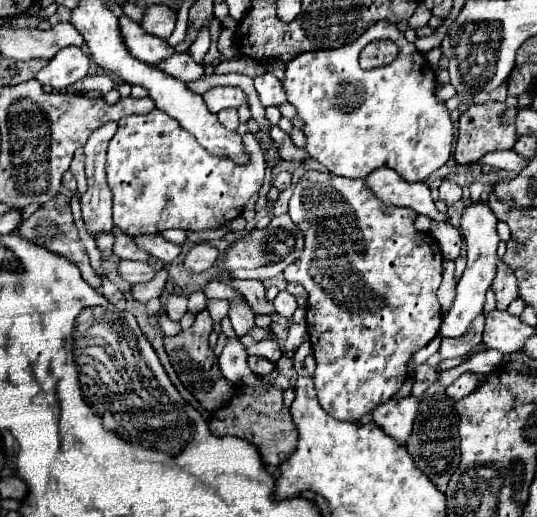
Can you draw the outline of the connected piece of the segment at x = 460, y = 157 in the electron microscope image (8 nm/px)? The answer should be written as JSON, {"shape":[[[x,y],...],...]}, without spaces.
{"shape":[[[486,101],[482,105],[470,105],[462,115],[460,115],[460,129],[458,129],[458,141],[456,141],[456,151],[454,159],[460,165],[476,163],[482,155],[498,149],[512,149],[516,143],[518,135],[514,129],[514,117],[518,109],[510,109],[500,101]]]}

